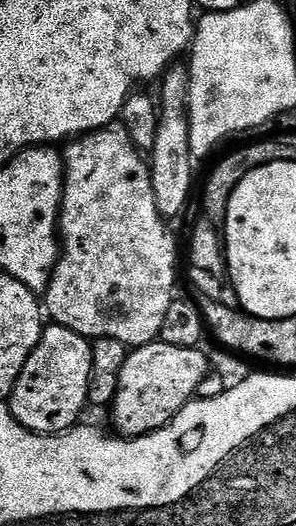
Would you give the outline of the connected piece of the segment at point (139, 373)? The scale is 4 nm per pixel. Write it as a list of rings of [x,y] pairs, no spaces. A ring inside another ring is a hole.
[[[161,339],[132,348],[125,359],[125,367],[121,369],[119,390],[115,400],[109,406],[111,421],[115,424],[114,432],[120,437],[130,439],[132,437],[144,437],[171,424],[172,419],[198,394],[200,383],[209,375],[207,357],[202,353],[203,351],[199,347],[193,349],[173,347]]]

